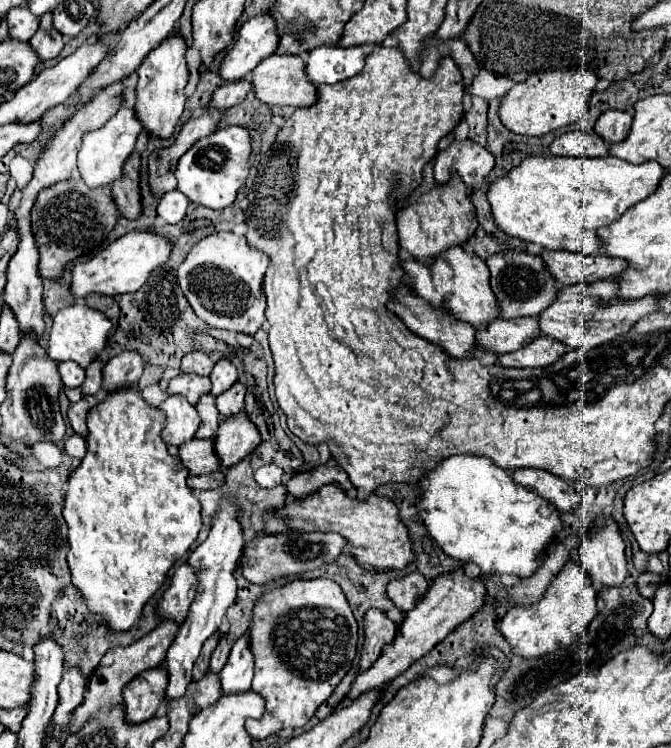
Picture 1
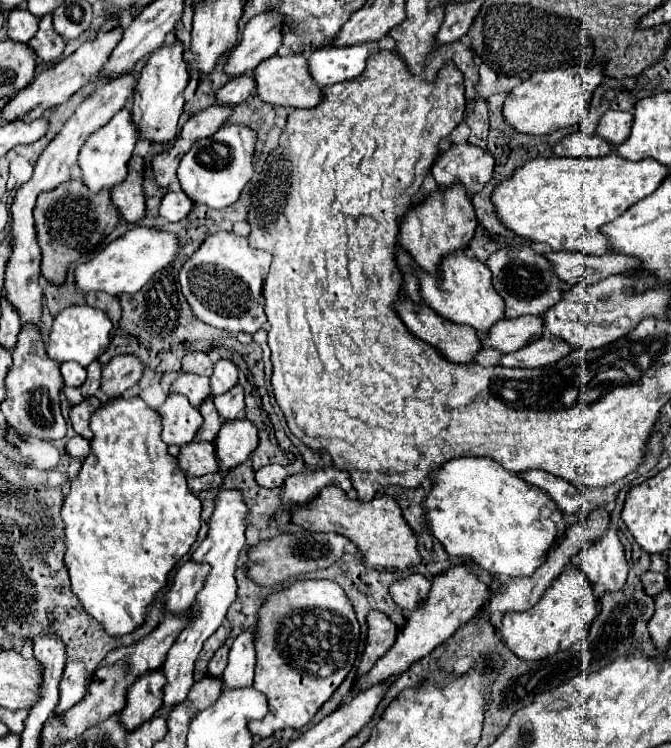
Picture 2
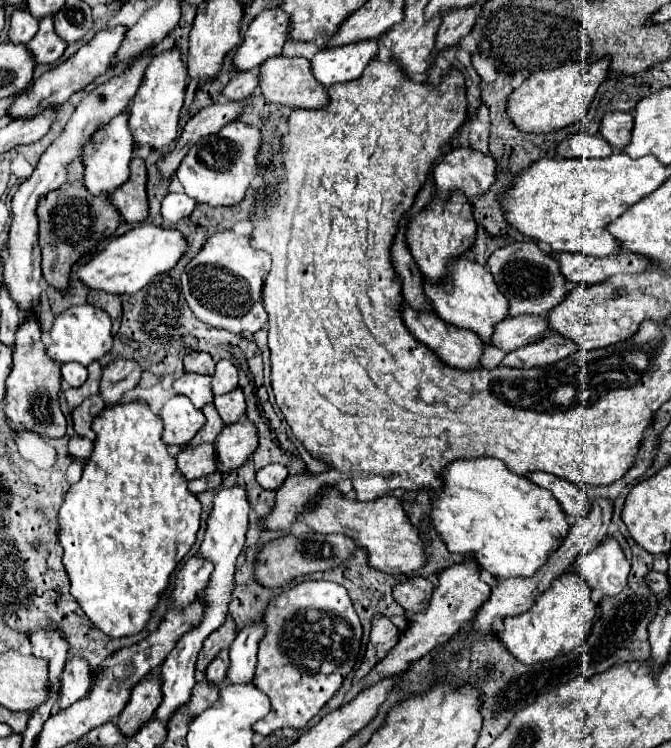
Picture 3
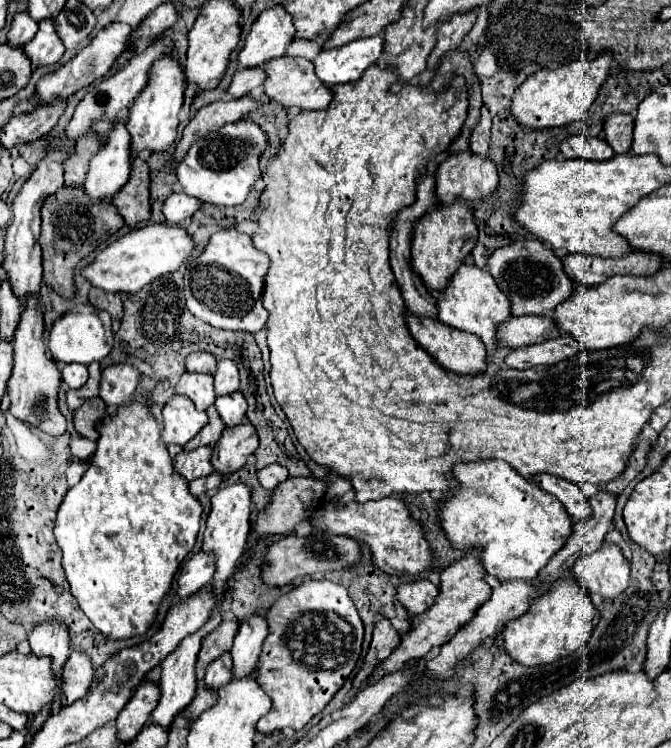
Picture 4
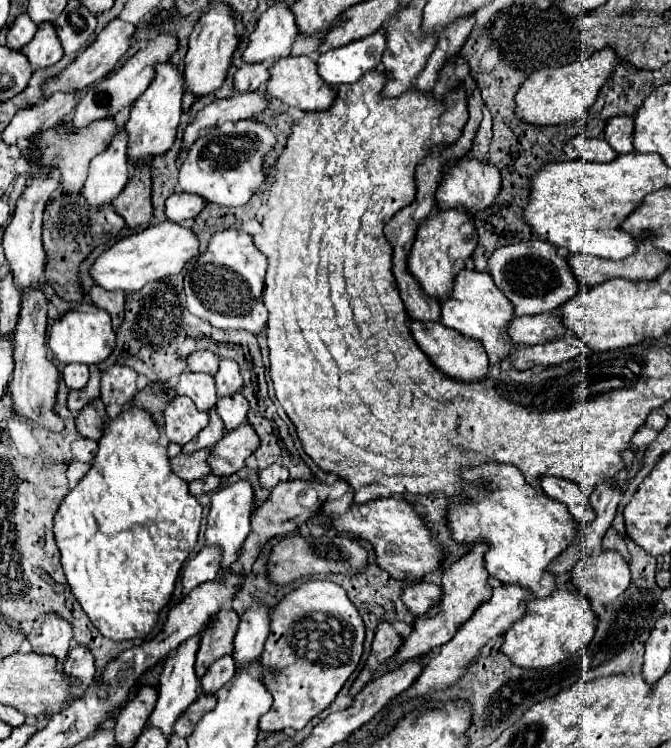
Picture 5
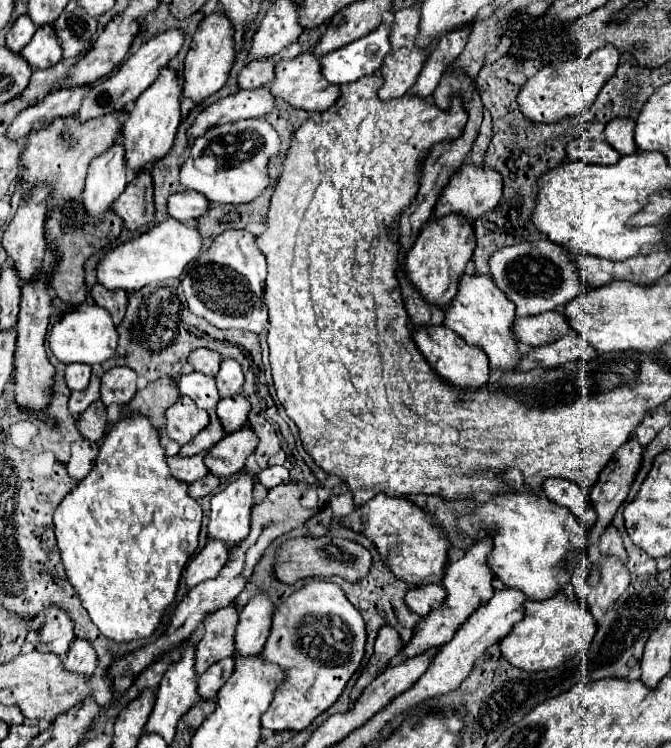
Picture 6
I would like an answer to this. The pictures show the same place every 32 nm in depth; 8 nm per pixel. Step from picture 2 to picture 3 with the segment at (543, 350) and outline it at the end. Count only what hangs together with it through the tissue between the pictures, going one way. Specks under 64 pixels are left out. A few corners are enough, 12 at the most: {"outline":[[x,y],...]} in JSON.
{"outline":[[558,334],[508,352],[502,366],[548,366],[572,356],[574,340]]}

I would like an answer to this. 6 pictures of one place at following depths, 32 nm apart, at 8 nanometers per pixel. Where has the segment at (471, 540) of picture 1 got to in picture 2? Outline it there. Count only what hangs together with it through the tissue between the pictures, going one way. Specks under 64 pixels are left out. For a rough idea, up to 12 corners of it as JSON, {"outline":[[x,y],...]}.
{"outline":[[454,458],[426,518],[448,554],[532,576],[586,500],[538,470]]}

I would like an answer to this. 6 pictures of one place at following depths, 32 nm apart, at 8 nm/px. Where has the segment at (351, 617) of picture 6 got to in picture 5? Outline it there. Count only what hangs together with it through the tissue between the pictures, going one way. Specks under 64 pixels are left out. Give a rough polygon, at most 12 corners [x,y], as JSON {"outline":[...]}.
{"outline":[[308,580],[270,614],[260,730],[302,730],[364,652],[342,586]]}

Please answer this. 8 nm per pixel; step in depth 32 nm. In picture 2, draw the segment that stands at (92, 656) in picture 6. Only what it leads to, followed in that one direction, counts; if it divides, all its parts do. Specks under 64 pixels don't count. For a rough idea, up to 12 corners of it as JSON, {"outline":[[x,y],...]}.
{"outline":[[66,662],[56,714],[80,702],[88,690],[84,662]]}

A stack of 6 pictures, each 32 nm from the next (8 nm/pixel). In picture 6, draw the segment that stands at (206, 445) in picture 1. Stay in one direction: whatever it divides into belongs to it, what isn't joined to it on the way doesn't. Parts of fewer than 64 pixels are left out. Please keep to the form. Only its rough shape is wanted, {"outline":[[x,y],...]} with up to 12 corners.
{"outline":[[204,454],[168,458],[174,478],[186,484],[208,474]]}

